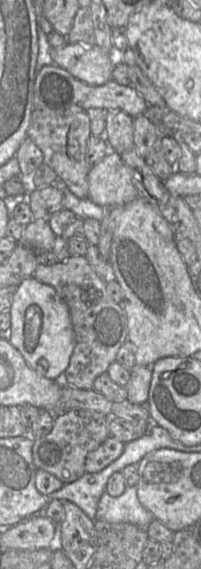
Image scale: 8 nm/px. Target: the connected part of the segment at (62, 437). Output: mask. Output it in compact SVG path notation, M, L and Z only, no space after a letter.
M73 409L56 416L52 430L47 435L34 440L32 457L35 468L52 474L64 484L81 478L86 473L85 462L88 454L109 438L110 417L112 416L83 409Z

